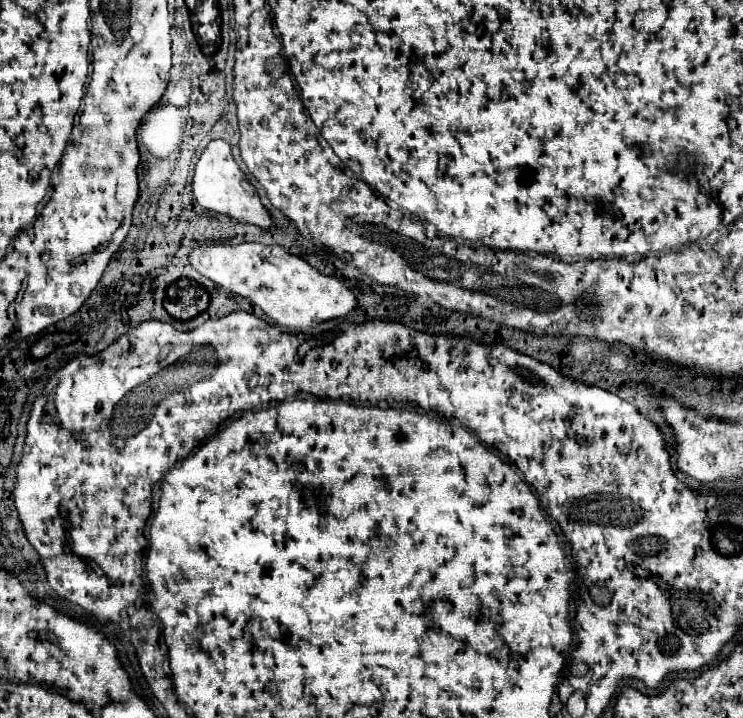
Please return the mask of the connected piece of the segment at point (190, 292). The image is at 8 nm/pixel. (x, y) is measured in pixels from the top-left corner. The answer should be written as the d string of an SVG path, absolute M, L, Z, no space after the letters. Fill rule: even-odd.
M178 279L166 293L164 307L176 319L192 319L206 311L210 305L210 295L204 287L190 279Z

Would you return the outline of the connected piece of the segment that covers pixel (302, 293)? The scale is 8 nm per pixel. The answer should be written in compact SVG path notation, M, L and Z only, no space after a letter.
M210 243L192 247L190 265L220 289L256 303L270 319L288 329L314 327L320 321L348 315L356 307L354 295L334 277L322 275L304 259L290 255L282 245Z

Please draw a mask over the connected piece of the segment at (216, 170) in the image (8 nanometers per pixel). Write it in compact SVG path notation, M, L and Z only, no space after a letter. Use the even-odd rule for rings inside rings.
M222 139L210 141L208 147L204 149L204 153L200 155L200 159L196 163L196 169L194 169L192 191L194 191L194 199L208 211L228 215L228 217L232 217L236 221L258 225L262 229L268 229L272 225L272 219L266 213L266 209L262 207L256 189L248 181L244 171L238 167L238 163L234 161L230 145L226 141L222 141Z

